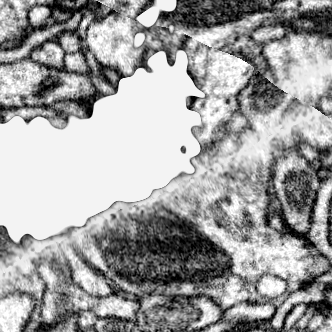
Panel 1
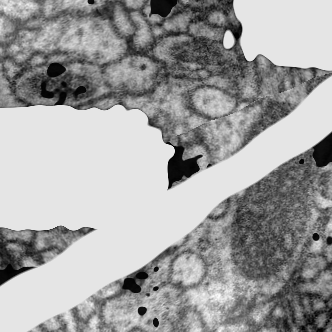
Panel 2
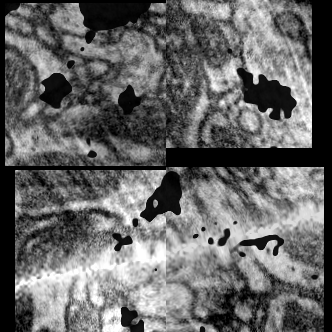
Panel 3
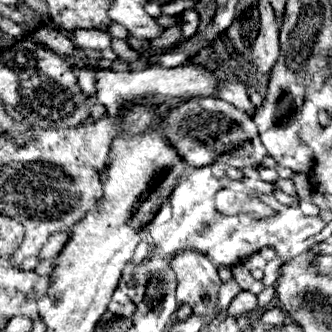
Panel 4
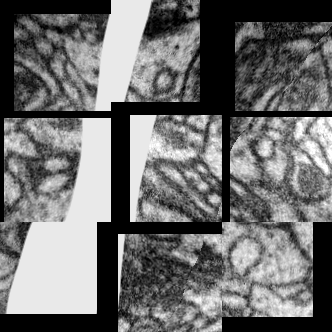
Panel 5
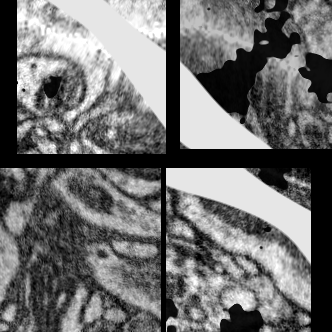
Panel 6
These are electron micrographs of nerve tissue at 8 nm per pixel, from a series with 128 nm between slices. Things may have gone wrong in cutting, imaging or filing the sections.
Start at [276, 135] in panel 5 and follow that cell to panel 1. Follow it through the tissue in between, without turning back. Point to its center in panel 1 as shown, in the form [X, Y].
[220, 241]

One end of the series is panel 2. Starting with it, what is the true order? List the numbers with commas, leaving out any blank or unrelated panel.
2, 1, 5, 6, 3, 4

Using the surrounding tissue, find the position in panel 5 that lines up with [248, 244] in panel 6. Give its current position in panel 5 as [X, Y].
[294, 221]

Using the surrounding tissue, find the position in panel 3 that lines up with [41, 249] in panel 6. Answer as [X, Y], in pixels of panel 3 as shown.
[25, 238]

